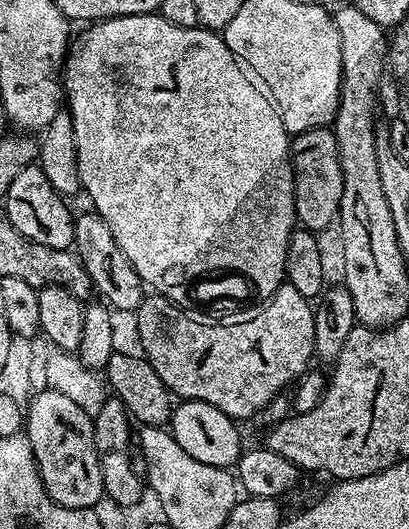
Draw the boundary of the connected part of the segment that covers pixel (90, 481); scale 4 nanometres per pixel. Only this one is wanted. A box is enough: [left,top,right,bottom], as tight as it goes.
[23,388,104,508]

